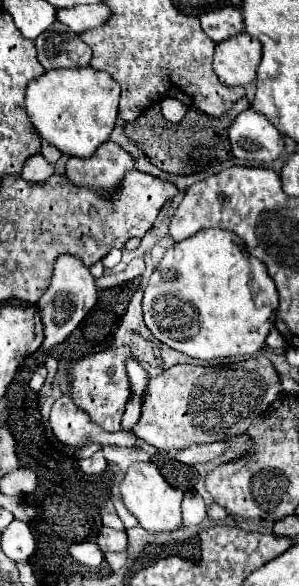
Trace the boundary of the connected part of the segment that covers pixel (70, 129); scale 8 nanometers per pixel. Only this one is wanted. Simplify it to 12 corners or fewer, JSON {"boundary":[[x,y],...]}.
{"boundary":[[47,70],[25,90],[31,124],[63,154],[109,140],[119,84]]}

